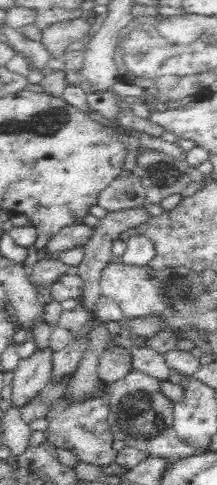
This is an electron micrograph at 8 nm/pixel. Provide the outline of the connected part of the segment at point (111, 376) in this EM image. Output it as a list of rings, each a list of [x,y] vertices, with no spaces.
[[[113,346],[106,348],[100,355],[98,376],[107,385],[126,377],[132,369],[132,357],[127,348]]]

